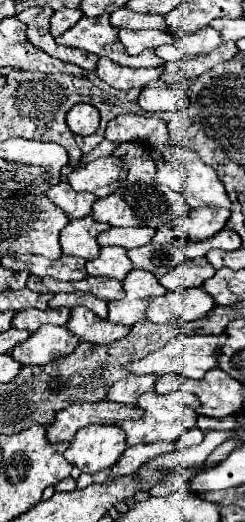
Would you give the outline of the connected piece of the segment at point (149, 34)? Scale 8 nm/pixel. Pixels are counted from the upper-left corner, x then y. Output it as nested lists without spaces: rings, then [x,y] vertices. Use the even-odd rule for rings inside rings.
[[[119,30],[119,40],[127,48],[127,54],[141,54],[145,48],[157,48],[163,44],[171,44],[173,36],[163,30]]]

